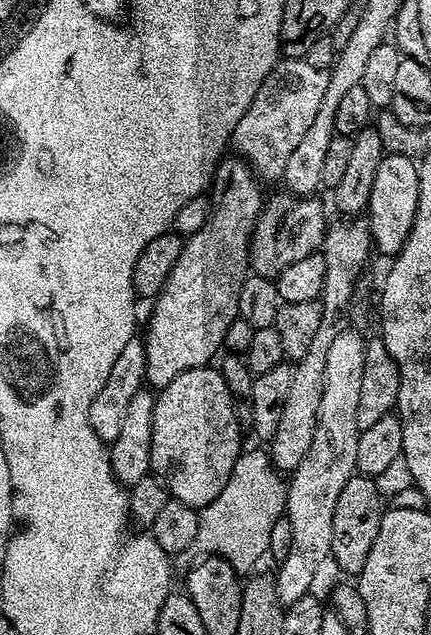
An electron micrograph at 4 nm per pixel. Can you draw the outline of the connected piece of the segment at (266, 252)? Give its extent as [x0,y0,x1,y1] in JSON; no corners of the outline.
[248,191,328,277]

